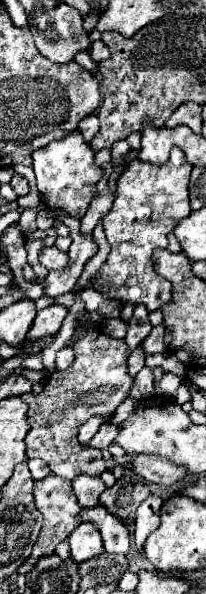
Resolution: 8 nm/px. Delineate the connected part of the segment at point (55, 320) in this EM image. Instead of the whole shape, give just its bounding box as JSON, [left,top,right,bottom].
[24,305,68,349]

